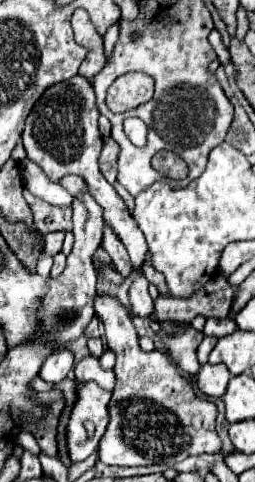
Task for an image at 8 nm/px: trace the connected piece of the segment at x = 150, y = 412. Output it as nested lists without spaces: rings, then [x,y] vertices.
[[[96,294],[94,296],[94,312],[102,320],[106,328],[108,348],[116,352],[116,388],[114,398],[110,400],[110,426],[102,436],[98,452],[102,462],[108,466],[148,466],[148,464],[168,464],[180,462],[188,456],[196,454],[220,454],[222,442],[216,434],[216,416],[218,410],[212,402],[200,400],[194,396],[192,386],[178,374],[178,366],[160,350],[142,352],[138,346],[138,334],[132,324],[130,312],[120,304],[118,298]]]

